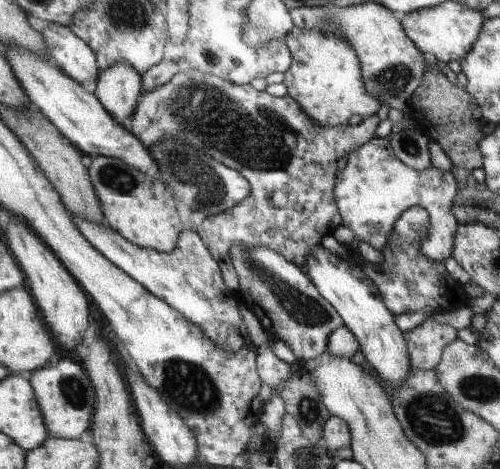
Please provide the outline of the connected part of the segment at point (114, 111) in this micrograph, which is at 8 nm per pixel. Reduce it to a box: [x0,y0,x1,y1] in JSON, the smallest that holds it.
[93,61,142,126]

